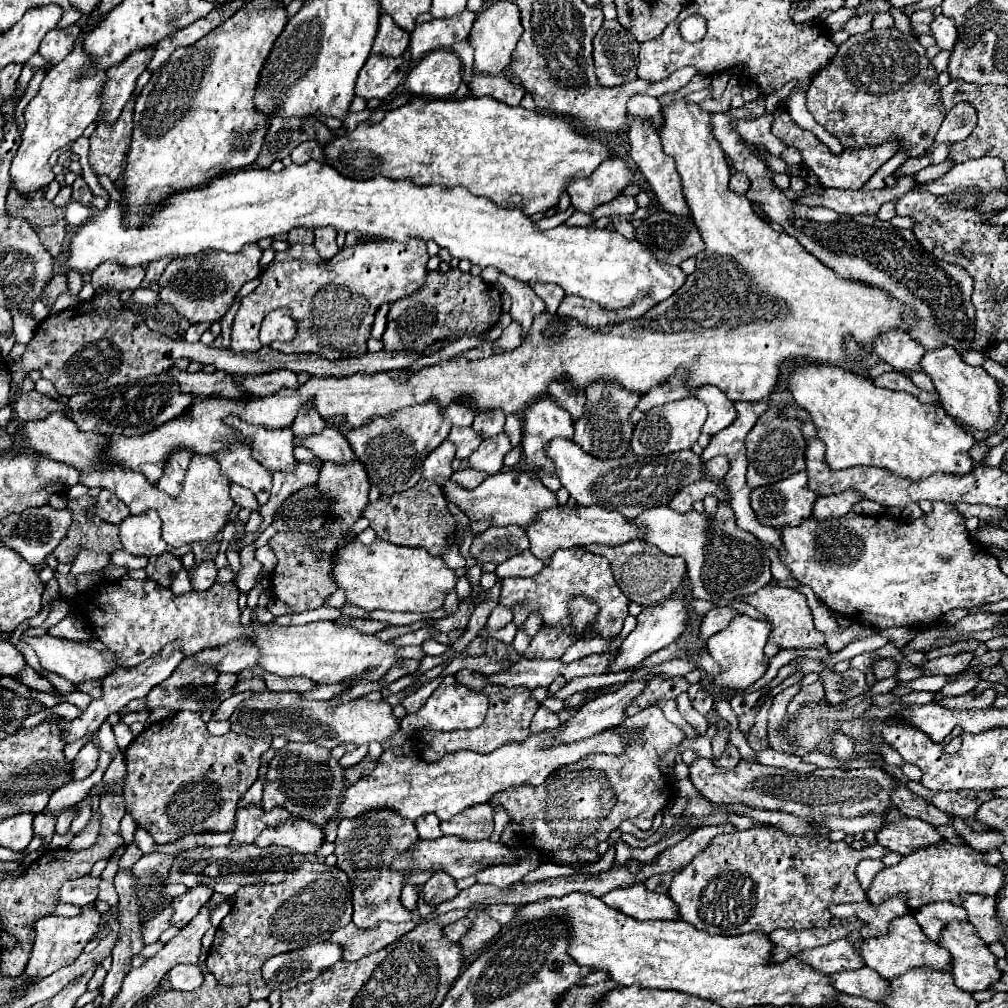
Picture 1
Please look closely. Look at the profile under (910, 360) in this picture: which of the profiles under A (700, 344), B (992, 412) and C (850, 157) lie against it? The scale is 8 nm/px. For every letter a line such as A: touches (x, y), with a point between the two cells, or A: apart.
A: touches (886, 331)
B: touches (920, 360)
C: apart

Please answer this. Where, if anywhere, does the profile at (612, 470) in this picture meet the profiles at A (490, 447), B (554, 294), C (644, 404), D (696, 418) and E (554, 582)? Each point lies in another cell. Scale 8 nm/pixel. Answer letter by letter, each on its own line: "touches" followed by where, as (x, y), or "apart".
A: apart
B: apart
C: apart
D: touches (659, 455)
E: apart

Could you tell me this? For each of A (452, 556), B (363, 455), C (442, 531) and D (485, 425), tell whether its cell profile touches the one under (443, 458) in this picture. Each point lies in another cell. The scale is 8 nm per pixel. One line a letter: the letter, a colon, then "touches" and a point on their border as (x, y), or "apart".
A: apart
B: touches (427, 455)
C: touches (432, 481)
D: apart

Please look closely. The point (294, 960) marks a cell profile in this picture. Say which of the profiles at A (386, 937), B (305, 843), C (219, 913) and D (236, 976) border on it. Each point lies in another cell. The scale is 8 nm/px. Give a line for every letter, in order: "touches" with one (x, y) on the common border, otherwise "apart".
A: touches (338, 945)
B: apart
C: apart
D: touches (281, 953)

